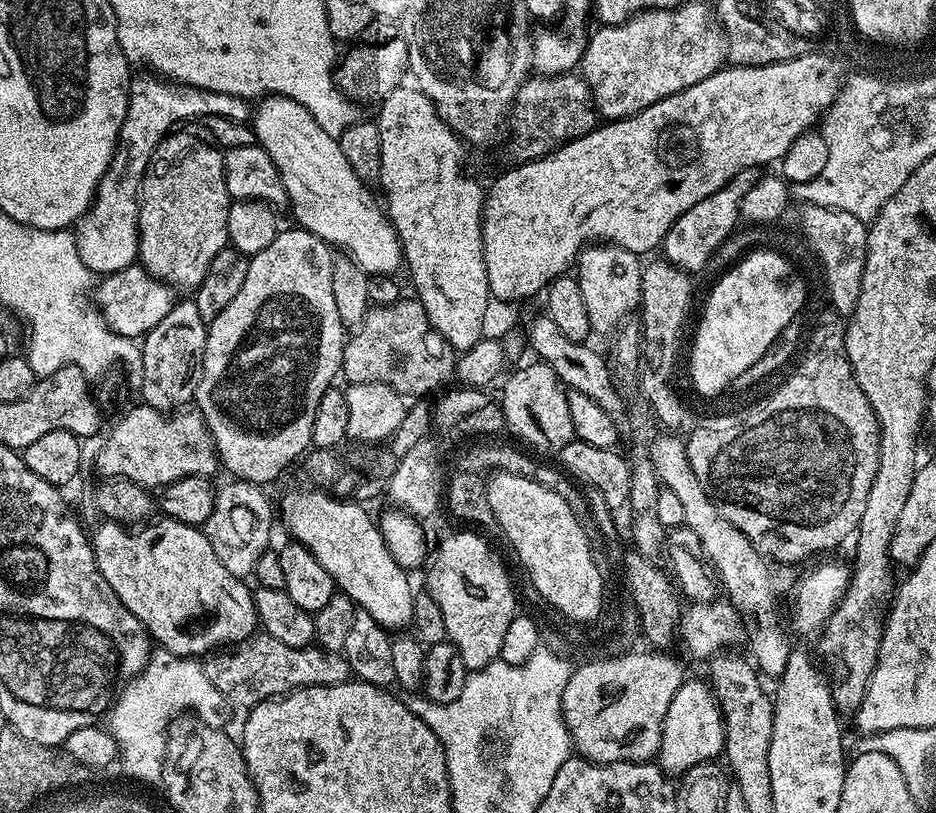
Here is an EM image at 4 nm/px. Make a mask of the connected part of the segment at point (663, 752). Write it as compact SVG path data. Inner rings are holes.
M685 679L674 698L670 698L670 710L666 710L658 753L658 763L665 773L683 774L691 767L715 761L723 753L724 716L720 713L715 692L701 680Z

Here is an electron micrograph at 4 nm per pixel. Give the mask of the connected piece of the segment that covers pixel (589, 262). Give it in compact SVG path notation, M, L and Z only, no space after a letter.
M607 242L585 247L576 258L574 275L590 314L593 333L615 333L640 307L640 274L642 260L637 253Z

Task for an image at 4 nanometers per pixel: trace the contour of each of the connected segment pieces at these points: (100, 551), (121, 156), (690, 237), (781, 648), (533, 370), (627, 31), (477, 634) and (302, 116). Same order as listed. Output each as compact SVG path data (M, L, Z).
M167 518L158 520L145 523L135 530L129 530L125 525L116 524L112 520L104 520L96 529L91 529L90 539L98 570L102 578L110 582L110 590L118 594L122 606L126 606L126 610L130 610L130 614L142 622L159 647L179 656L203 658L225 646L243 644L245 640L257 635L253 589L248 589L241 577L230 574L230 570L218 562L214 546L210 546L208 537L197 525Z
M152 74L140 75L144 76L137 80L135 77L130 84L128 109L120 139L116 141L116 154L98 182L91 206L74 225L78 254L94 274L117 272L137 263L140 251L140 184L144 181L144 171L148 169L154 150L165 136L180 126L175 124L192 120L195 116L221 116L241 122L247 121L250 116L250 104L245 97L165 82Z
M755 168L742 170L734 174L734 178L726 182L726 186L714 190L714 194L702 198L702 202L690 206L690 210L686 210L686 214L682 214L682 218L678 218L678 222L674 222L674 226L670 226L670 230L664 235L663 259L669 260L681 272L697 274L696 272L702 271L707 266L708 259L723 246L724 239L735 230L736 223L741 223L742 198L746 198L746 194L754 190L760 177L761 173Z
M676 434L660 435L651 443L652 465L656 477L663 487L672 490L675 497L682 502L685 515L683 527L697 535L700 549L707 563L714 569L723 595L742 617L743 635L748 640L747 655L757 673L764 678L779 678L786 670L790 643L784 637L780 616L776 613L776 592L772 586L772 576L768 573L769 561L760 555L758 549L746 538L746 534L742 534L742 530L734 527L720 513L719 504L700 485L694 470L690 470L690 462L684 449L685 441L681 437L679 440Z
M531 363L503 381L504 420L512 427L513 434L521 436L530 447L537 448L540 452L559 454L562 446L574 438L570 408L566 406L568 393L548 364Z
M682 2L676 8L653 8L651 12L639 12L632 16L622 24L605 24L597 27L597 32L587 37L584 45L584 59L582 61L582 75L584 80L590 86L592 91L592 101L596 104L597 113L605 121L611 122L613 120L622 120L626 116L633 116L642 110L646 110L650 106L654 106L654 102L658 102L667 96L678 94L684 88L694 86L698 82L702 82L702 78L710 78L710 74L720 71L725 67L726 57L728 54L728 37L724 35L723 27L719 20L716 19L713 9L708 8L704 4L688 4Z
M456 532L448 536L427 557L428 584L426 590L432 600L442 610L442 622L446 624L446 637L462 654L462 662L470 670L484 668L500 659L502 642L512 619L518 615L516 596L512 593L512 580L504 569L504 564L492 553L492 548L480 536L472 532Z
M265 96L259 101L260 104L255 105L254 111L250 116L250 127L256 134L256 143L260 145L261 148L266 150L266 154L270 154L270 158L274 162L276 169L280 171L280 177L282 178L282 186L284 187L284 193L288 196L288 204L291 205L292 212L296 215L295 223L301 228L305 228L310 234L314 234L318 238L322 238L327 244L329 244L333 249L339 250L341 248L341 253L346 254L346 256L353 261L358 267L360 267L367 274L373 276L391 276L393 274L399 273L399 268L402 268L402 253L400 251L400 239L396 233L396 227L392 225L391 220L388 219L388 213L382 207L378 201L372 197L372 192L365 181L358 178L358 174L354 174L354 170L350 166L350 162L346 162L346 154L342 154L342 146L340 145L339 139L330 134L326 134L326 130L322 130L322 126L318 126L318 122L314 122L314 118L310 115L308 111L298 102L294 102L290 98L285 96Z

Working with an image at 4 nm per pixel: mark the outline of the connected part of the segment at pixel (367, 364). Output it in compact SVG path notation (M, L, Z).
M401 298L397 304L369 307L364 321L344 346L342 376L348 384L385 384L405 398L424 398L427 392L453 379L457 351L428 325L426 310L415 298Z

